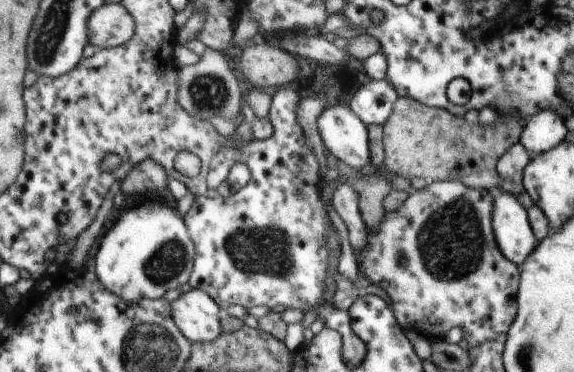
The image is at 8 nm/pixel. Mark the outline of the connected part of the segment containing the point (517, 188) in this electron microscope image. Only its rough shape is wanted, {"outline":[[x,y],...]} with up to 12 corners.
{"outline":[[518,142],[498,160],[499,188],[525,210],[534,205],[522,181],[529,161]]}

